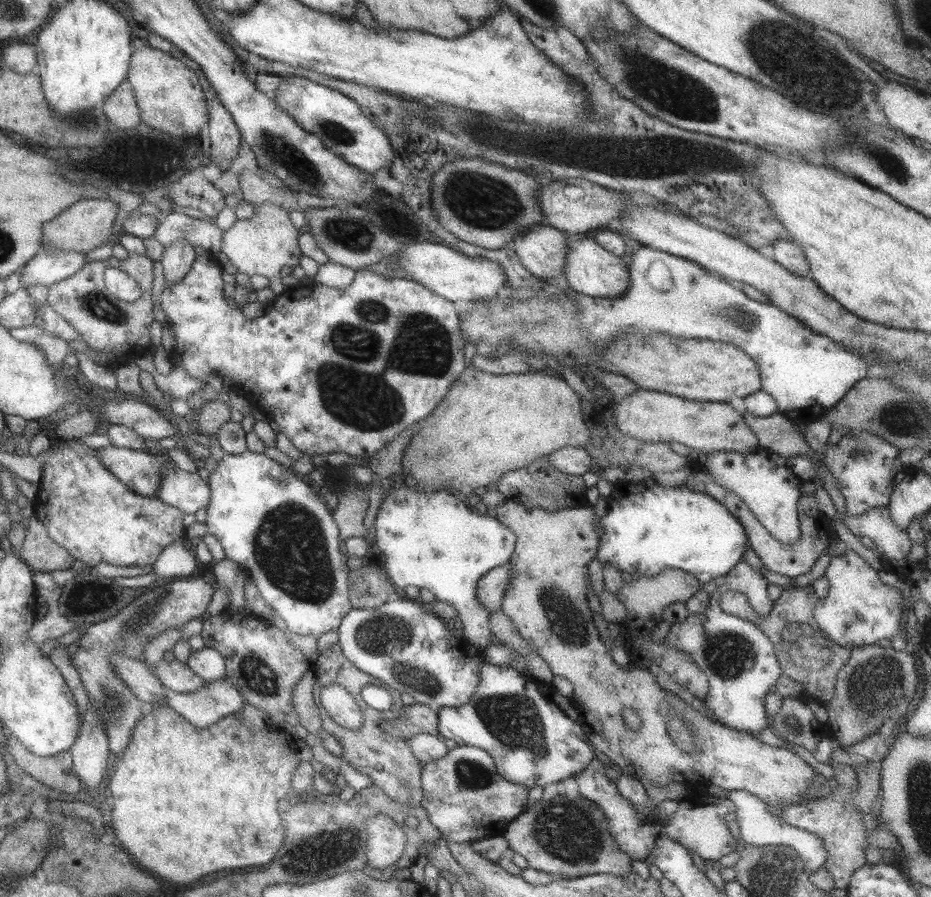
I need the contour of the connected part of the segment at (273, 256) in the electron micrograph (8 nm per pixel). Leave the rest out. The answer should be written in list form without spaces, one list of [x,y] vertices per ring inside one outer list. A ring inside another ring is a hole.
[[[267,202],[254,206],[255,213],[248,219],[235,220],[229,229],[221,234],[221,252],[239,271],[251,276],[259,274],[269,279],[269,288],[276,296],[284,292],[279,272],[282,266],[294,267],[299,264],[302,254],[297,244],[298,229],[293,227],[288,211],[281,205]]]

